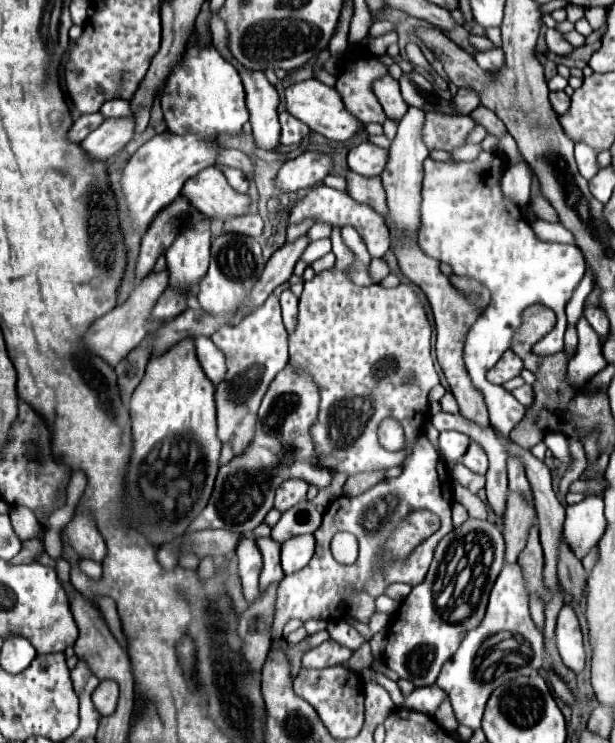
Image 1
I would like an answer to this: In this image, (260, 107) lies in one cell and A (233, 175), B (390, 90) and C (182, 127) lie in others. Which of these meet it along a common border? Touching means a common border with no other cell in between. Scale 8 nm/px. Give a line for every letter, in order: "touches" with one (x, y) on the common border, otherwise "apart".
A: apart
B: apart
C: touches (245, 95)

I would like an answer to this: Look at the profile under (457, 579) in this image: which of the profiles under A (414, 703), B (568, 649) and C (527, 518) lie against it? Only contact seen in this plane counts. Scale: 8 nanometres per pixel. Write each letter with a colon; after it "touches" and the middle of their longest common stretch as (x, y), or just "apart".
A: touches (425, 685)
B: apart
C: touches (504, 542)

